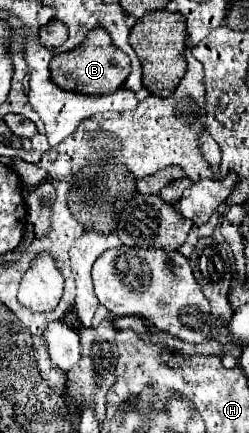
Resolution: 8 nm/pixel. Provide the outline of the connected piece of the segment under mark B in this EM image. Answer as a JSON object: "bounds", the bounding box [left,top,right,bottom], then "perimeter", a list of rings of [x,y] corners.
{"bounds":[49,27,131,95],"perimeter":[[[97,27],[73,51],[55,55],[51,59],[49,71],[51,71],[51,81],[65,91],[81,95],[103,95],[103,93],[115,93],[117,89],[123,87],[131,71],[131,63],[129,57],[111,43],[109,33],[103,27]]]}

